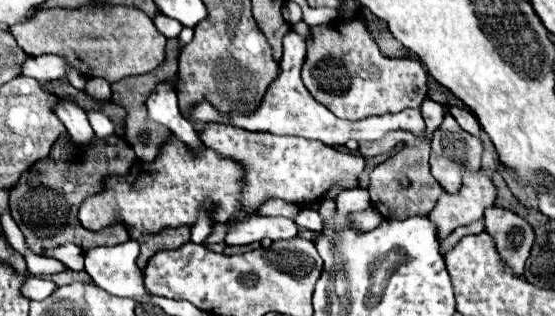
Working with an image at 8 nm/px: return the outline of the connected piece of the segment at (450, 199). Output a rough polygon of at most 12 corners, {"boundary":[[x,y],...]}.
{"boundary":[[463,170],[459,192],[431,210],[441,240],[495,206],[497,188],[483,170]]}

